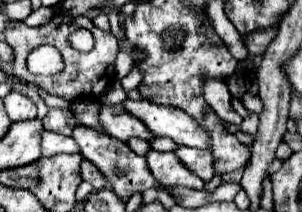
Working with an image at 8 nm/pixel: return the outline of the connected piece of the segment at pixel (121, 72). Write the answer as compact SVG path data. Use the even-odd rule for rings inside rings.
M119 50L115 60L115 78L121 80L131 71L134 66L134 61L127 53Z

